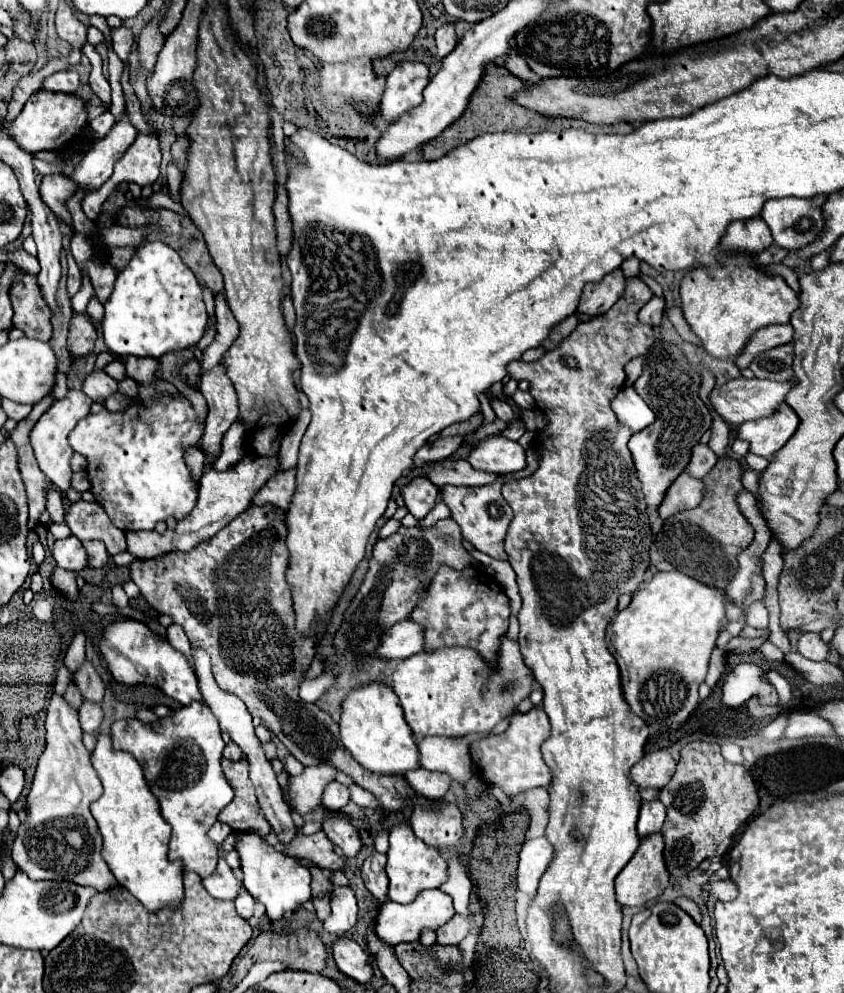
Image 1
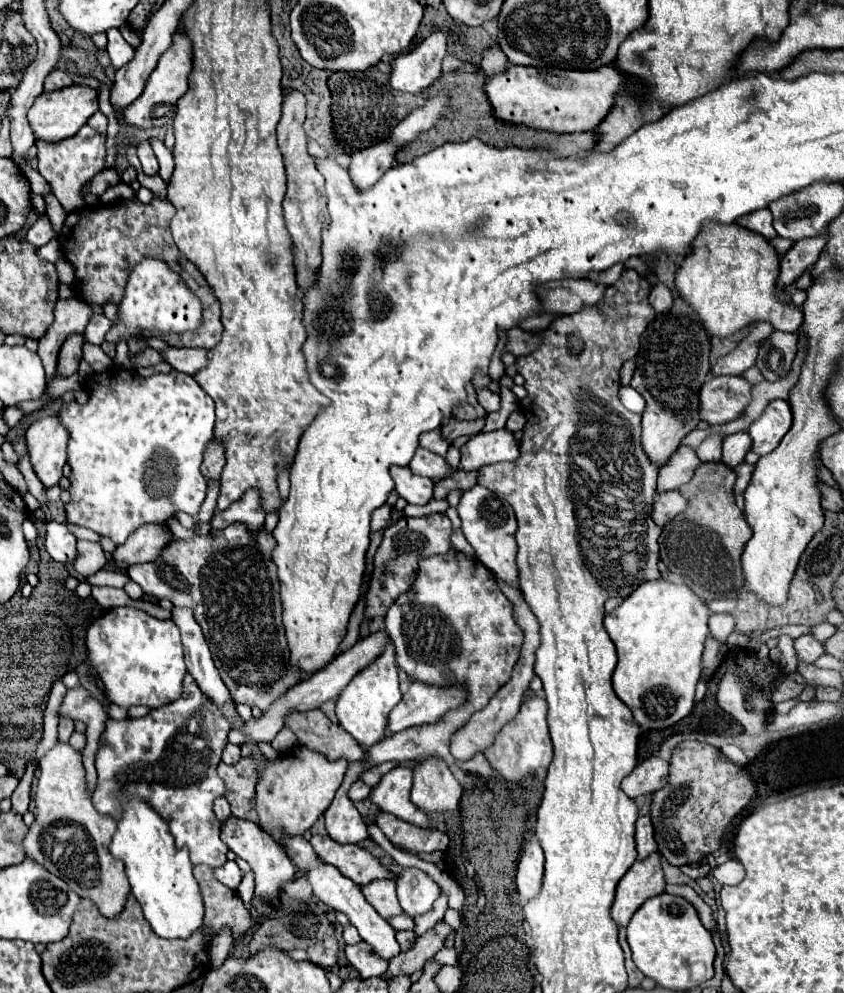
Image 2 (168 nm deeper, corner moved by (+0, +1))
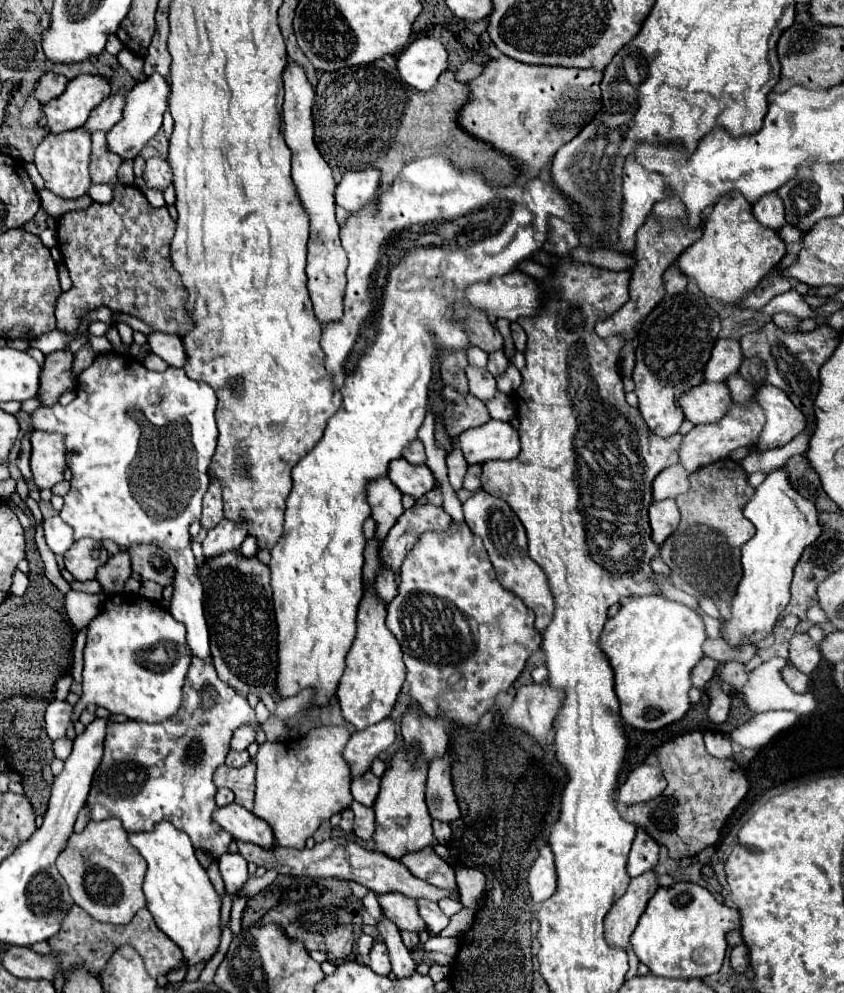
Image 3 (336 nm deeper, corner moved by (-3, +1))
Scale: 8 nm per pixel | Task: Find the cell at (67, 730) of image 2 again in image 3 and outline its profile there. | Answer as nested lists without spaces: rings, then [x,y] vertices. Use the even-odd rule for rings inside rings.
[[[61,737],[61,739],[53,741],[53,751],[55,751],[57,759],[65,761],[71,755],[71,747],[73,747],[73,741],[69,737]]]

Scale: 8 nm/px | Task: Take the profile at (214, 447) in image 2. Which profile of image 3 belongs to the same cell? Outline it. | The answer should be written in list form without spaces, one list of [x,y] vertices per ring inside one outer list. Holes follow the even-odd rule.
[[[211,477],[209,489],[203,497],[203,515],[201,515],[201,527],[213,529],[217,521],[223,519],[223,501],[221,501],[221,483],[219,479]]]

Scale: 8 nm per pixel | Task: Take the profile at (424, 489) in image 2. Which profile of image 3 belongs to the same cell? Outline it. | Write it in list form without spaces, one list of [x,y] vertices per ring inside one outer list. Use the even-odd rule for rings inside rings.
[[[395,459],[389,465],[387,477],[393,481],[393,485],[397,485],[399,491],[415,499],[419,499],[421,495],[425,495],[427,491],[435,487],[435,477],[427,465],[417,467],[417,465],[407,463],[405,459]]]

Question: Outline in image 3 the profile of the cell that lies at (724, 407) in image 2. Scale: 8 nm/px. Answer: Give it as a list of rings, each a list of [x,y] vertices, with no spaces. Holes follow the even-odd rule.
[[[701,383],[679,399],[685,419],[695,425],[713,423],[727,415],[731,405],[731,389],[727,383]]]

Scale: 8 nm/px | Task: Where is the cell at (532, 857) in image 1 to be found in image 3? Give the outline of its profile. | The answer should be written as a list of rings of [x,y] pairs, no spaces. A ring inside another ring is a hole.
[[[549,845],[541,847],[535,863],[529,869],[527,883],[529,883],[531,899],[535,903],[541,903],[541,901],[549,899],[553,895],[553,891],[557,889],[557,873],[555,873],[553,853],[551,853]]]

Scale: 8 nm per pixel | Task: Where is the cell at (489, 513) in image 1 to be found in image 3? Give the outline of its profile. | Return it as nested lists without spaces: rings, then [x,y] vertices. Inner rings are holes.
[[[477,491],[473,497],[469,497],[463,503],[465,523],[473,531],[473,535],[483,539],[483,545],[489,553],[489,559],[495,567],[497,581],[503,589],[517,595],[529,609],[535,611],[535,627],[539,633],[545,631],[549,625],[549,617],[553,617],[553,595],[549,595],[549,587],[545,587],[545,573],[535,567],[535,563],[527,555],[527,537],[525,529],[519,521],[519,517],[513,513],[513,509],[499,497],[493,497],[491,493]]]

